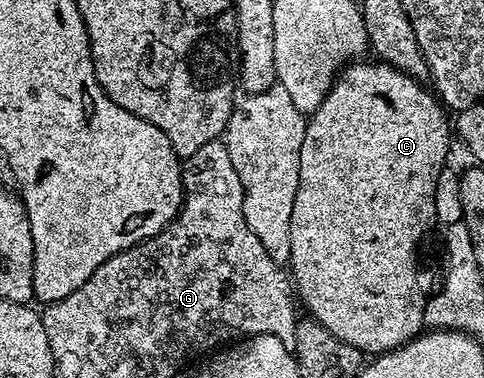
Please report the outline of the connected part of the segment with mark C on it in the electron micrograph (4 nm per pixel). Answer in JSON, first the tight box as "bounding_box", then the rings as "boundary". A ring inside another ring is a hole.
{"bounding_box":[286,62,450,354],"boundary":[[[356,62],[348,67],[345,67],[340,75],[337,77],[335,83],[332,84],[331,90],[324,96],[323,102],[319,104],[315,112],[311,113],[311,116],[307,119],[304,127],[304,134],[302,140],[302,146],[299,148],[299,176],[298,186],[295,188],[294,204],[291,206],[292,213],[290,214],[290,226],[288,227],[288,259],[286,261],[287,267],[292,267],[292,276],[290,272],[290,284],[294,289],[295,295],[309,308],[312,312],[317,312],[319,323],[324,326],[336,339],[344,344],[348,344],[350,347],[358,349],[363,354],[387,354],[395,351],[396,348],[402,347],[407,344],[409,340],[415,340],[417,336],[421,335],[422,325],[424,324],[424,313],[421,305],[416,305],[416,284],[418,284],[418,278],[413,273],[412,265],[412,244],[416,241],[416,237],[423,234],[423,230],[426,225],[432,224],[434,220],[433,205],[434,205],[434,193],[436,178],[440,167],[443,167],[443,162],[448,152],[448,132],[450,136],[450,124],[448,124],[444,118],[445,111],[443,107],[435,100],[435,97],[429,92],[429,94],[417,84],[419,84],[412,76],[397,70],[396,68],[387,65],[383,62],[373,62],[374,64],[360,64],[364,62]]]}

